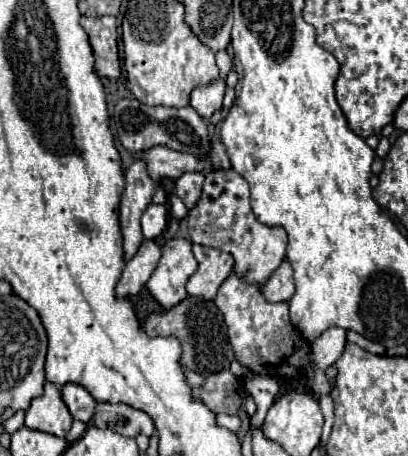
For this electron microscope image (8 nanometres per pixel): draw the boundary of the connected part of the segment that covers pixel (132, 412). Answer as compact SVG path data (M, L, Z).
M98 403L96 413L94 413L94 425L96 427L110 427L112 431L126 435L126 437L136 437L138 433L152 435L156 431L152 417L144 411L138 411L130 405L124 403Z

